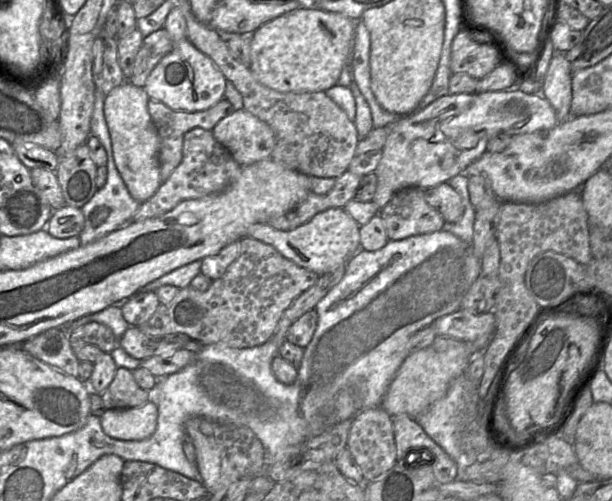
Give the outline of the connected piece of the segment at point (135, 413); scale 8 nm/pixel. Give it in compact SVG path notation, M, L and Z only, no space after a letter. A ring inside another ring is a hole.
M149 400L134 408L107 409L100 417L103 431L110 437L123 441L141 441L156 430L157 404Z

